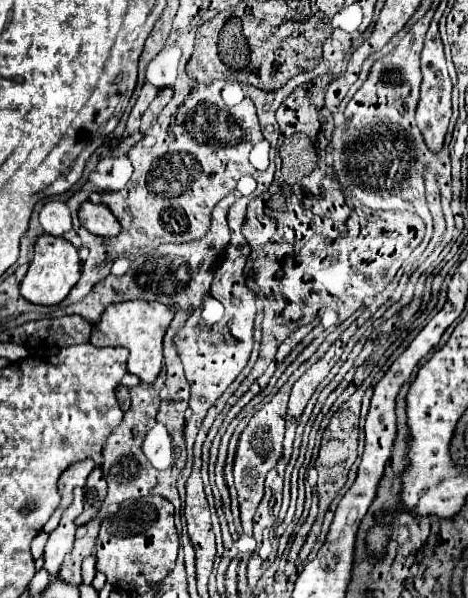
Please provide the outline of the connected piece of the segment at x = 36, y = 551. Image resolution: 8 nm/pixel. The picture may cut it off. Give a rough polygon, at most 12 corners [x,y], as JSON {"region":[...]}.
{"region":[[41,533],[31,543],[31,553],[35,559],[43,555],[49,533]]}

